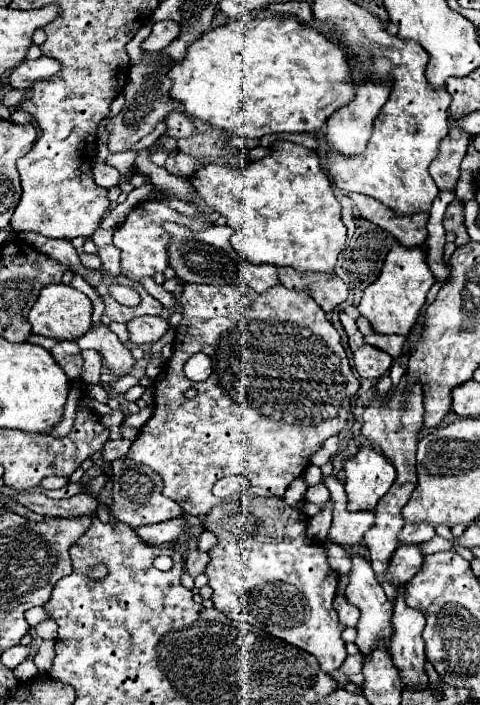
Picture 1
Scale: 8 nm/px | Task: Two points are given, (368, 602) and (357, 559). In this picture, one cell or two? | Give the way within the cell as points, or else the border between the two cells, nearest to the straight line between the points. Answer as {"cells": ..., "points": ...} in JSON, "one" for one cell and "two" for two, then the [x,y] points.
{"cells":"one","points":[[361,581]]}

